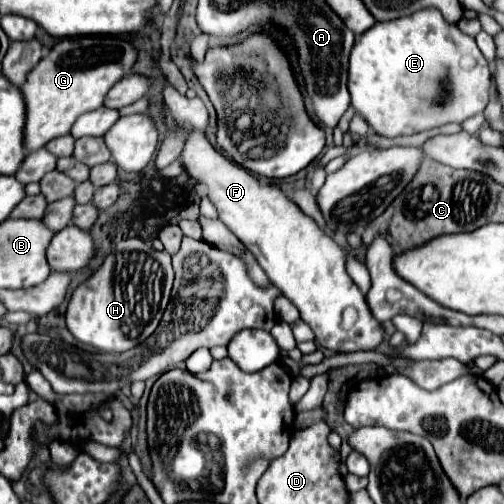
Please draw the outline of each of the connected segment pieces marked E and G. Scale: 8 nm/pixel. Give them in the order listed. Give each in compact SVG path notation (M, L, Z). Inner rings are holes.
M424 8L412 16L374 24L356 40L350 54L348 90L352 96L352 106L366 118L376 134L386 138L418 134L448 122L462 124L484 110L488 102L488 88L490 70L486 58L476 46L476 40L460 32L458 26L444 22L436 8Z
M82 36L64 38L56 42L48 56L28 72L20 92L26 102L24 124L24 148L34 152L46 146L50 140L70 132L72 122L90 110L102 106L104 96L112 84L116 84L136 62L136 50L118 36Z

